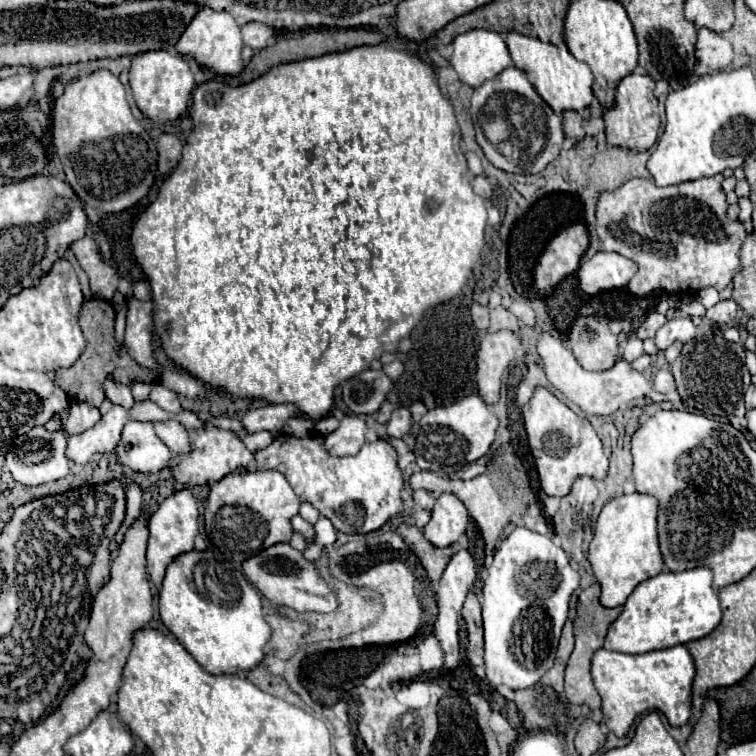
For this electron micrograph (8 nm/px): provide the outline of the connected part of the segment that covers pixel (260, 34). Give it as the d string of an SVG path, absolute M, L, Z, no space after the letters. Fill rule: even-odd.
M259 22L245 24L241 28L241 34L243 34L243 42L247 46L251 46L253 50L267 48L275 38L275 30L271 26L267 26L267 24L259 24Z

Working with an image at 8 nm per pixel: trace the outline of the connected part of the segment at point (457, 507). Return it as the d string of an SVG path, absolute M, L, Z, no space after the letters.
M441 494L433 506L431 522L423 528L423 534L437 548L447 548L457 542L469 524L469 514L463 502L455 494Z

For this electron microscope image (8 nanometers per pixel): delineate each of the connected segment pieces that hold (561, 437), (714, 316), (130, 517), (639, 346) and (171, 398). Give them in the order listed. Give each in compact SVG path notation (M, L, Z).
M537 388L533 398L523 406L523 420L527 440L535 466L539 472L541 488L547 496L567 496L577 476L591 476L603 480L609 472L609 460L603 452L603 444L593 430L591 422L575 414L567 404L555 398L547 388Z
M721 300L713 308L707 310L707 318L713 324L731 324L737 314L737 304L733 300Z
M135 483L130 484L126 490L126 515L114 538L119 545L123 542L124 534L127 529L133 524L136 517L140 514L141 503L141 488Z
M631 334L629 338L627 338L627 342L623 344L623 358L627 360L627 362L631 362L631 360L635 360L635 358L639 358L639 356L643 356L645 352L643 352L643 342L635 336L635 334Z
M155 384L151 396L149 396L157 406L161 406L165 412L173 412L173 414L179 414L179 400L177 400L177 394L173 390L167 390L163 388L161 384Z

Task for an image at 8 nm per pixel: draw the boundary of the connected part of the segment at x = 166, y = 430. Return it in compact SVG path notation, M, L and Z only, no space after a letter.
M177 420L155 422L155 434L161 438L161 442L171 452L189 452L189 436L187 436L187 430Z

